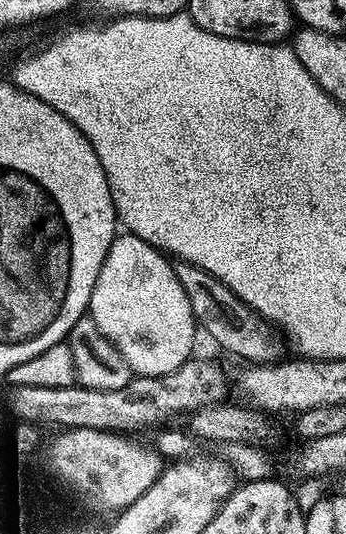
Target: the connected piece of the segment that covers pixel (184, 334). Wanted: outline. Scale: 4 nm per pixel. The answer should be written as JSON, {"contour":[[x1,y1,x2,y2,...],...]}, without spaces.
{"contour":[[120,232,113,244,109,247,109,255,105,255,105,263,101,267,101,275,97,275,97,283,93,287,93,295,89,306,89,316,97,323,97,327,106,337,119,348,125,360,131,364,132,370,140,377,164,377,177,371,185,362,192,360,195,349,195,333,197,322,193,315,193,307,189,307,189,295,185,295,185,287,181,287,181,279,177,279,174,264,163,258,164,254,150,241,136,237,134,233]]}

